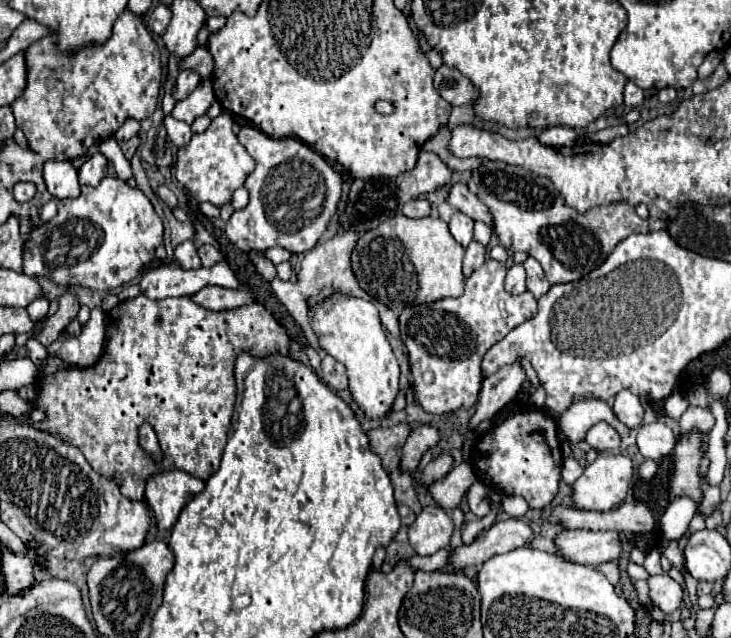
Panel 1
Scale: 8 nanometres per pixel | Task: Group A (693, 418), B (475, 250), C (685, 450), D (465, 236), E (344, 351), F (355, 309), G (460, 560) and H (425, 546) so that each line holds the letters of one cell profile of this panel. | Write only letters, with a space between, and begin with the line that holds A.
A
B
C
D
E F
G
H

